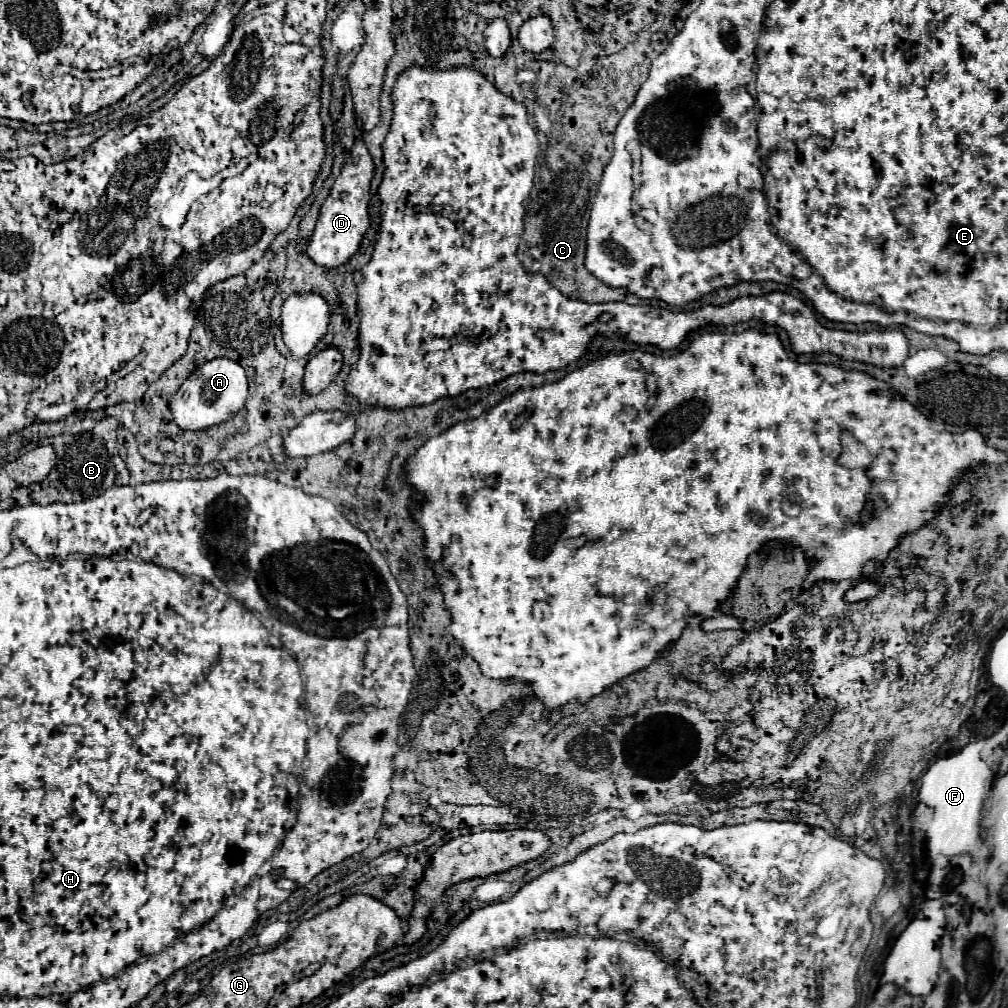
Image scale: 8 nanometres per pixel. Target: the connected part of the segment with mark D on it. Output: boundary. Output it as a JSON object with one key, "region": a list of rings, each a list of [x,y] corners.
{"region":[[[362,137],[354,141],[350,157],[346,159],[340,175],[336,177],[330,195],[320,207],[320,215],[314,227],[314,233],[308,243],[308,257],[322,267],[340,267],[346,263],[360,247],[360,241],[368,229],[368,195],[370,195],[370,181],[374,175],[374,163],[366,149]]]}

